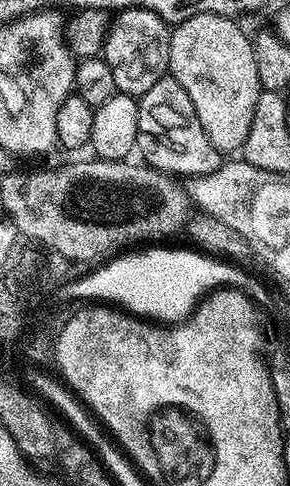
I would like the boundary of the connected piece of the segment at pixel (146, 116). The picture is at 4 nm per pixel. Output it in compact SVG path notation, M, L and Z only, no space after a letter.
M171 78L155 82L151 90L144 92L137 100L139 110L139 134L136 151L141 152L140 159L150 168L157 168L166 174L174 174L179 178L202 176L219 170L223 162L222 153L211 146L203 126L199 126L199 118L195 114L195 106L191 106L191 98L187 98L187 90L179 86Z

